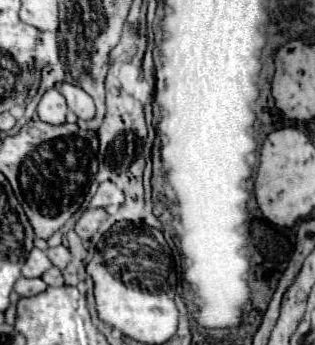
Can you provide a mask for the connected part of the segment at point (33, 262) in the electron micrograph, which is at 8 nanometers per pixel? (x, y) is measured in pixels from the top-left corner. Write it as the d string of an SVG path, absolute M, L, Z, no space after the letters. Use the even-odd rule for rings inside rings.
M33 248L31 254L29 254L29 258L27 258L25 264L23 264L21 274L27 276L27 278L37 278L37 276L41 276L45 270L49 270L49 268L51 268L51 262L49 262L49 258L45 256L45 252L41 252L39 248Z

